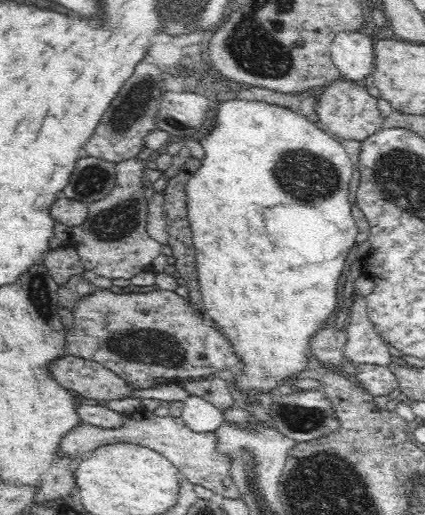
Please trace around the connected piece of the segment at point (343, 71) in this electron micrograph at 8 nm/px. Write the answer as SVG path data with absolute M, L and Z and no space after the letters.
M357 30L340 32L331 40L330 56L340 77L360 82L374 68L372 37Z

